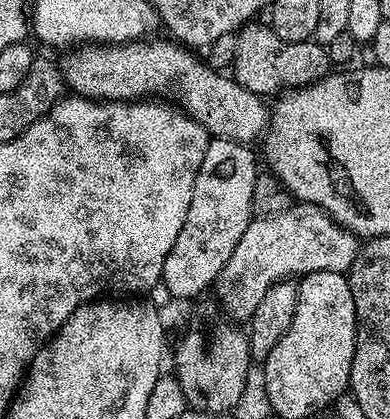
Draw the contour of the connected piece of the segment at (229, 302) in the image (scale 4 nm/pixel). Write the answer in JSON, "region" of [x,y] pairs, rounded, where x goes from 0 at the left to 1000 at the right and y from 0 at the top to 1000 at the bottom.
{"region":[[[754,482],[726,508],[662,513],[641,523],[603,604],[562,652],[551,697],[597,766],[636,766],[674,718],[685,690],[723,671],[751,671],[810,647],[892,649],[921,597],[918,563],[874,542],[803,484]]]}

